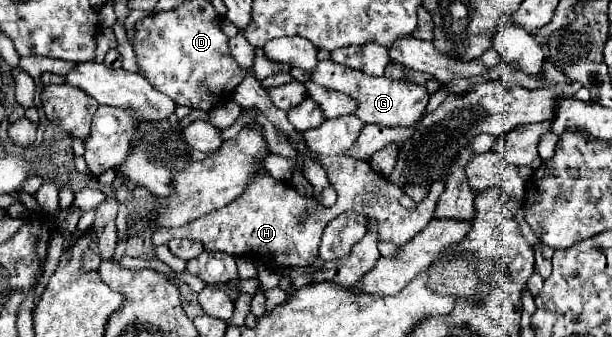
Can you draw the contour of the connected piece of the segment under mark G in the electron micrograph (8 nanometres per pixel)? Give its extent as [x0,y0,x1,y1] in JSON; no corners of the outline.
[312,61,430,127]

